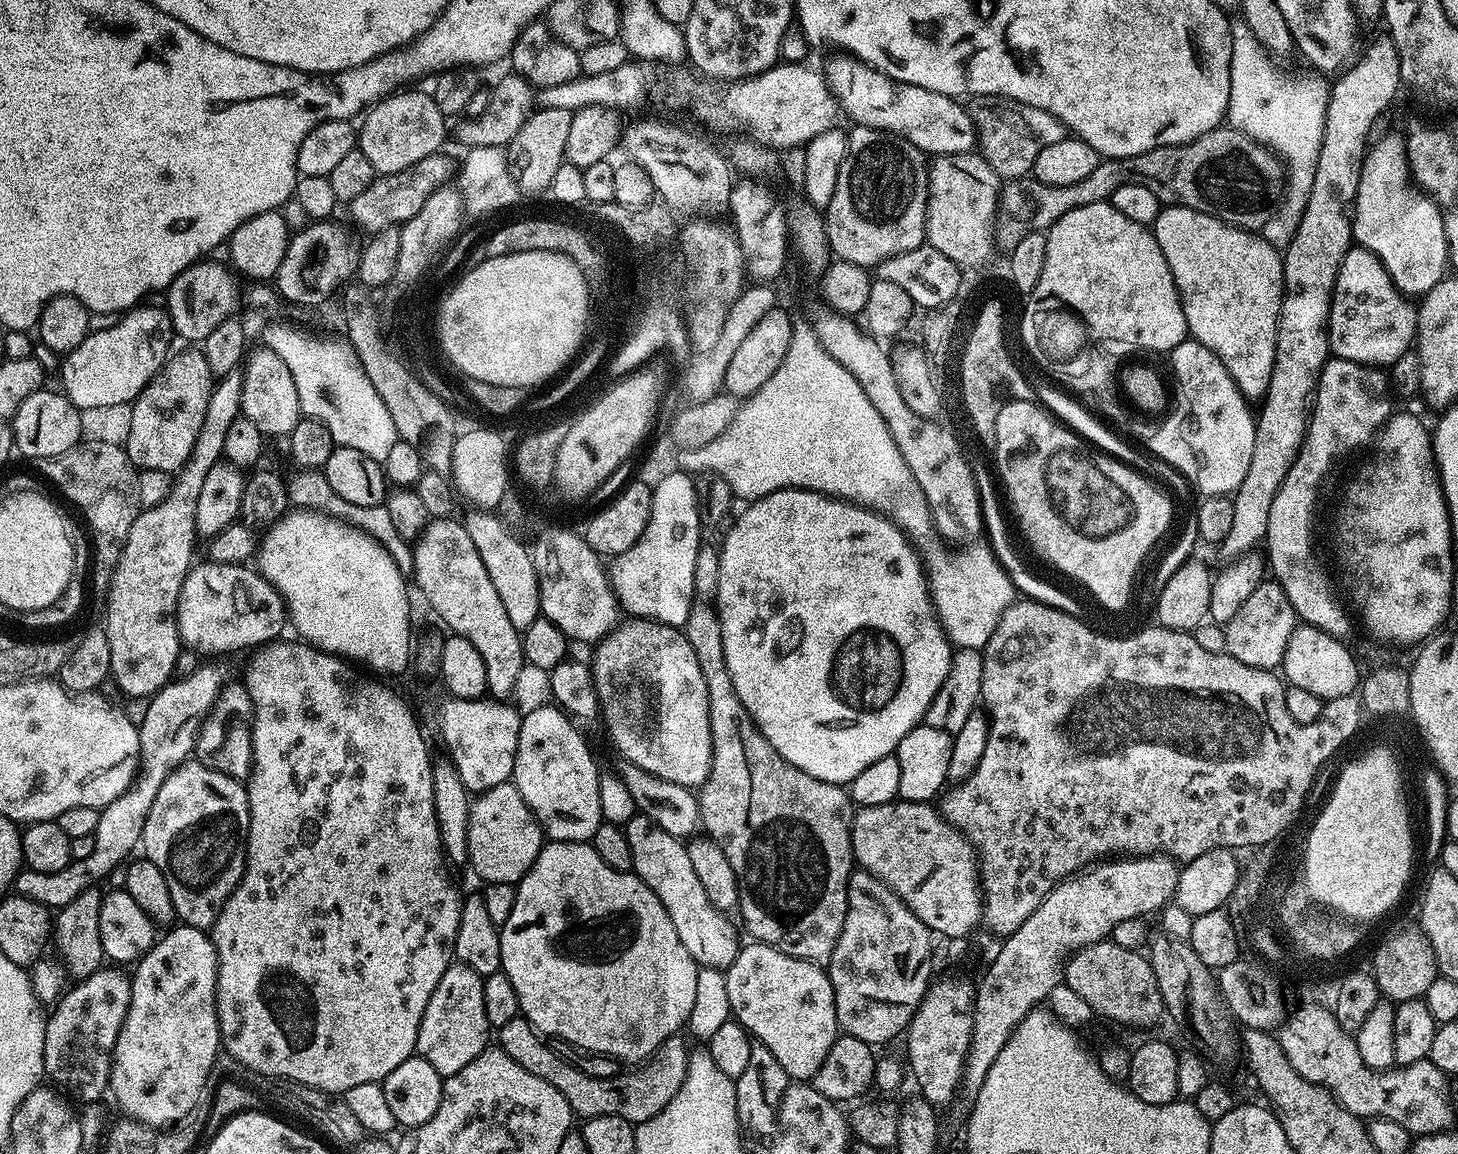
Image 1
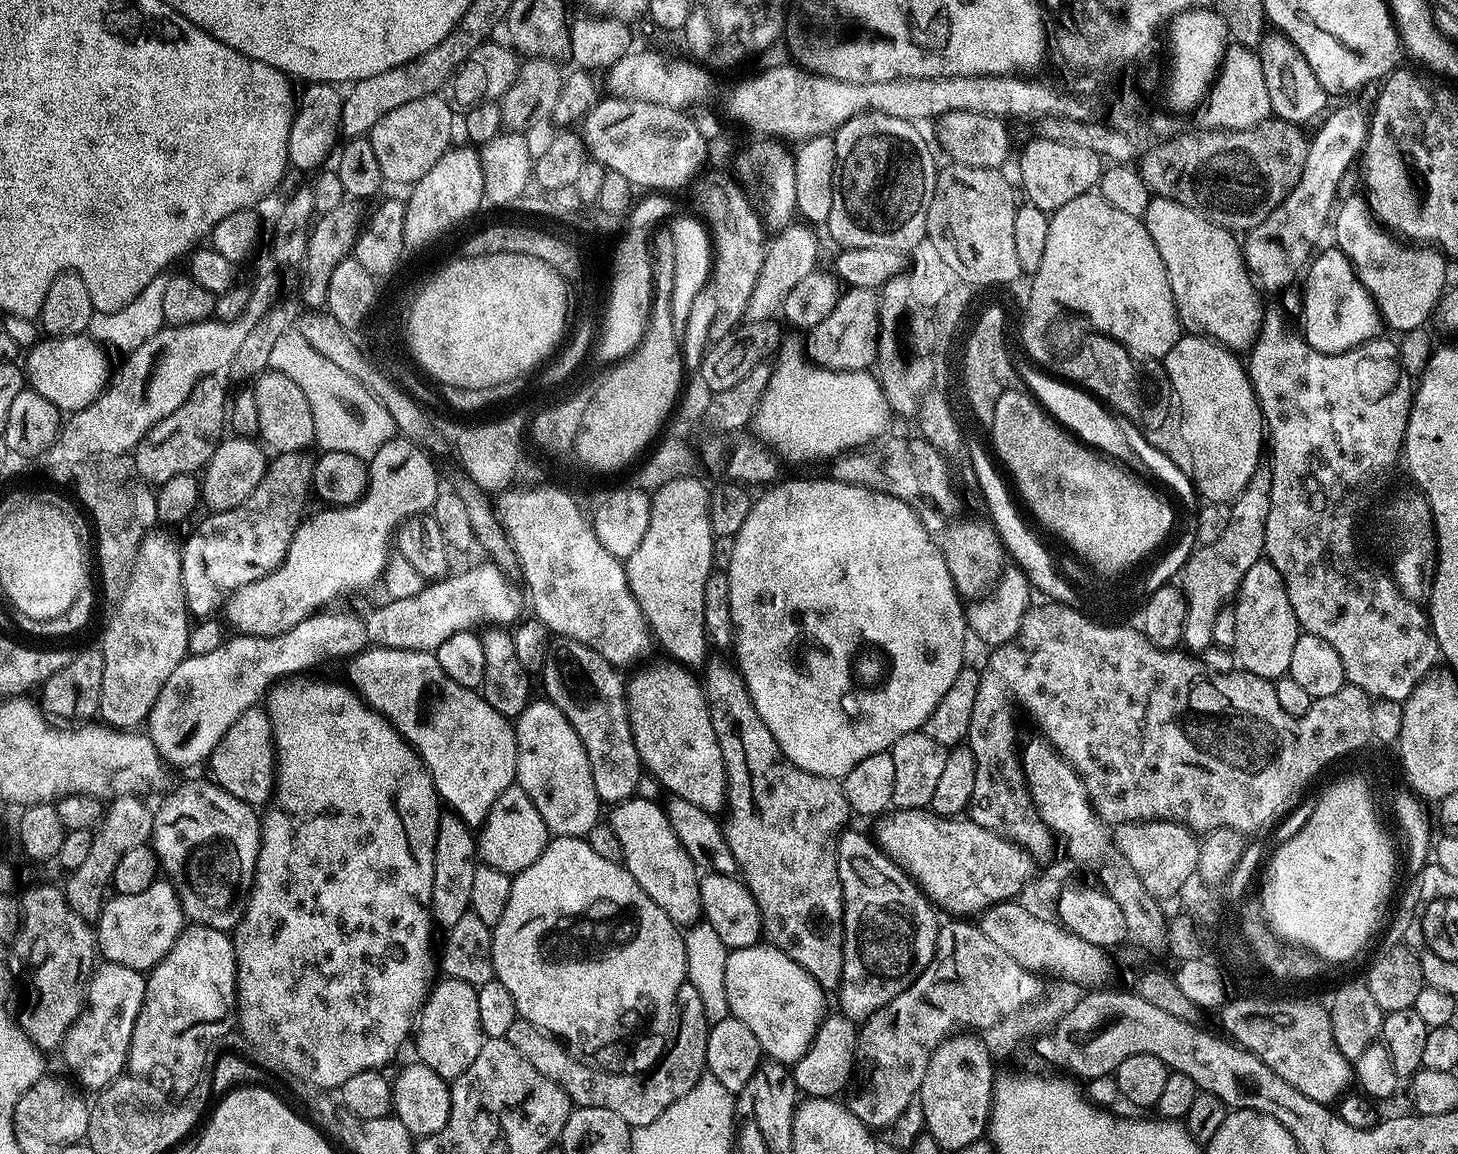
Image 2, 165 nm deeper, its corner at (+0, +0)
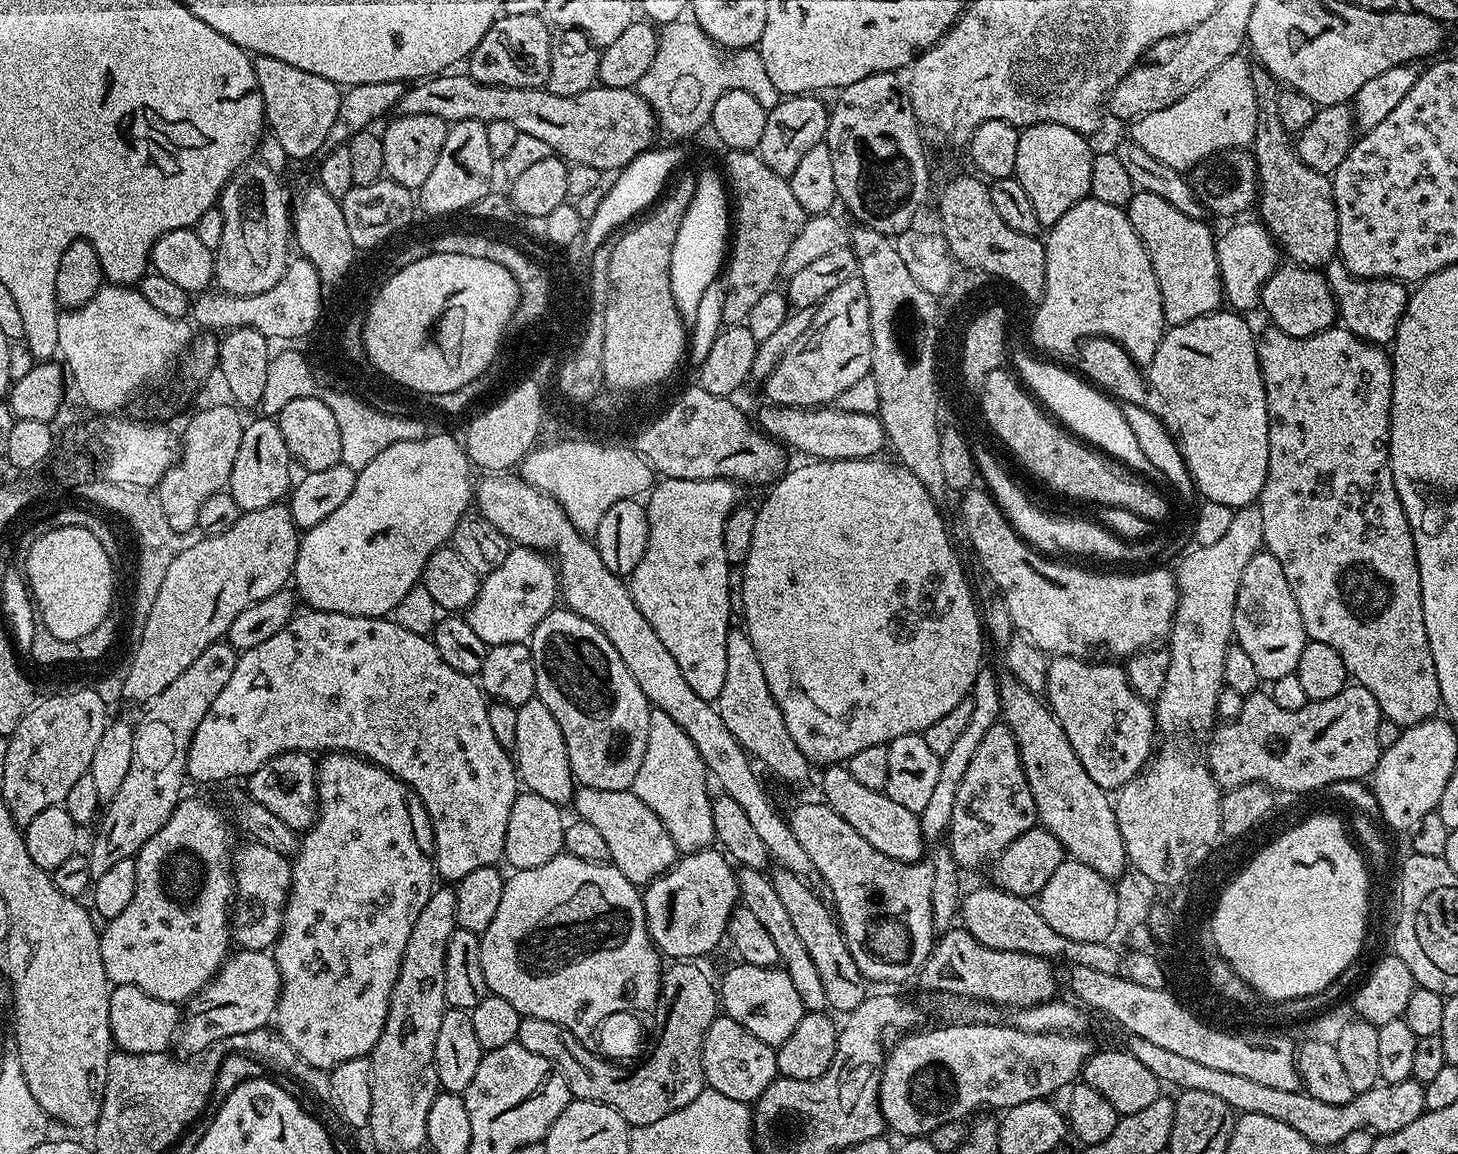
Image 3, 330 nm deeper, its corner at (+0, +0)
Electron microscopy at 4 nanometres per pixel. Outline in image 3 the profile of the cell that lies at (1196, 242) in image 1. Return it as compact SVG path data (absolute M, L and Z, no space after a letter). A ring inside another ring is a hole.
M1139 190L1132 196L1132 201L1128 204L1126 211L1154 266L1154 274L1158 278L1158 290L1162 294L1165 325L1185 324L1194 318L1202 318L1217 311L1221 307L1222 273L1220 259L1216 256L1217 237L1212 236L1211 230L1204 225L1205 221L1203 219L1195 220L1182 214L1182 210L1170 206L1170 202L1166 202L1166 198L1158 198L1158 194Z

